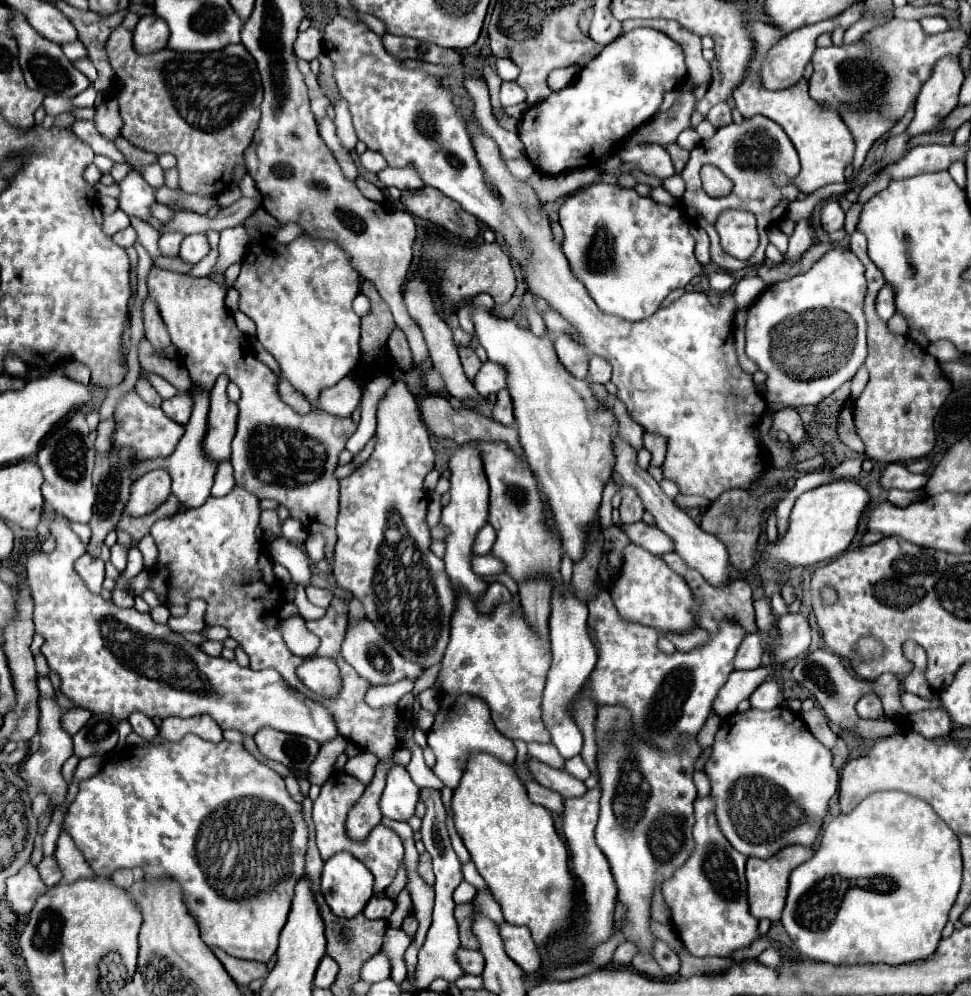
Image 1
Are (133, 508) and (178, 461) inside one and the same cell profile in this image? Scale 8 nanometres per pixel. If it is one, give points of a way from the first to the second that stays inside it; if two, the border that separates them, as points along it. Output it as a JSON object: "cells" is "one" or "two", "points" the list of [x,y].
{"cells":"two","points":[[131,484],[134,484],[140,477],[146,475],[148,471],[153,471],[154,469],[167,469],[167,472],[170,473],[172,480],[171,494]]}

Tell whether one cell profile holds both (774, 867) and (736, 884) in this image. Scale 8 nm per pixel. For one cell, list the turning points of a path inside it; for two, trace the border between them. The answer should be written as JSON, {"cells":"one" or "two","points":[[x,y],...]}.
{"cells":"two","points":[[747,858],[745,868],[745,878],[747,881],[747,898],[750,913],[757,920],[759,920]]}

